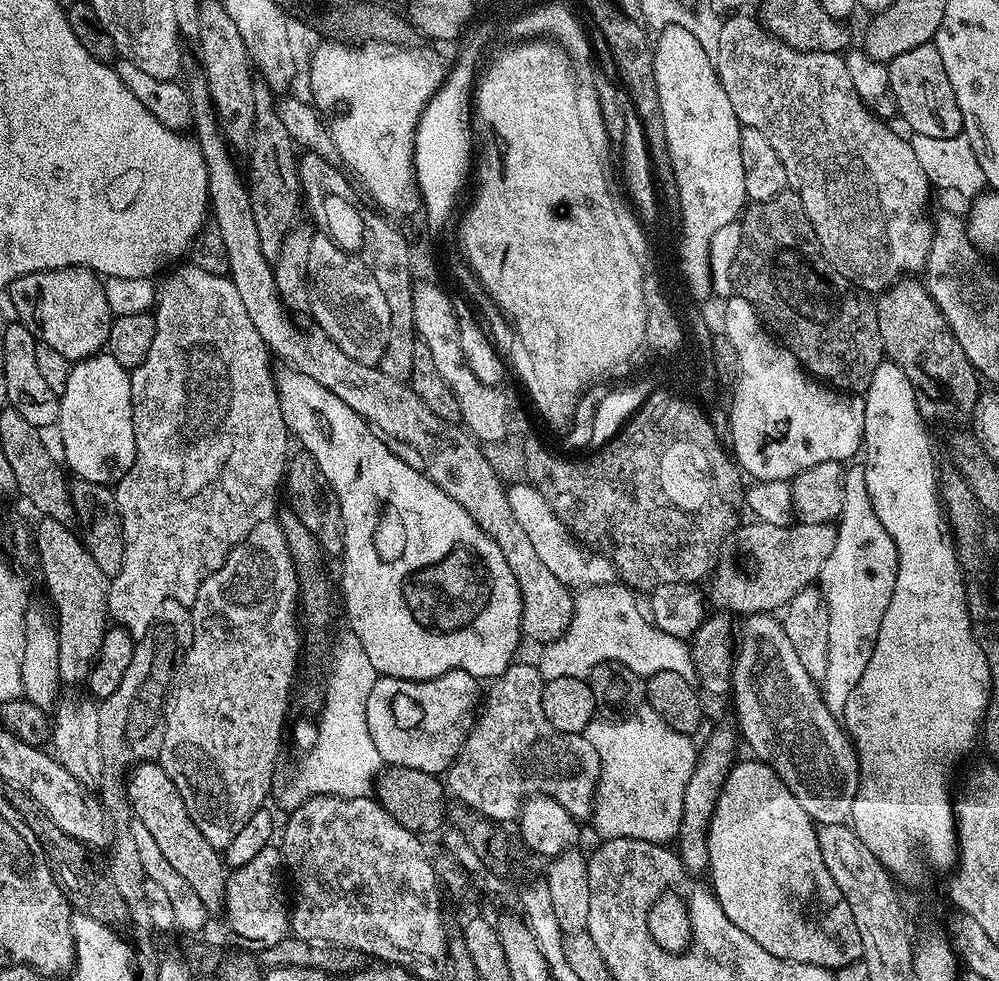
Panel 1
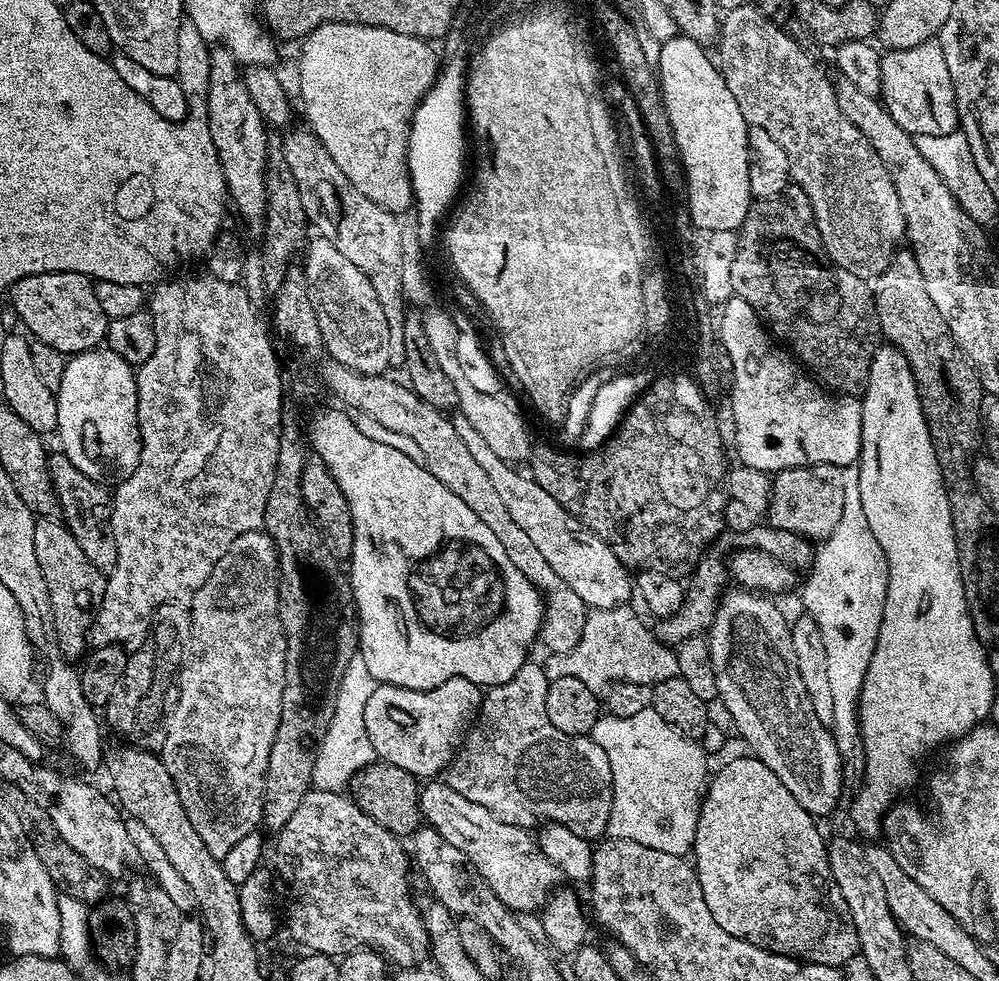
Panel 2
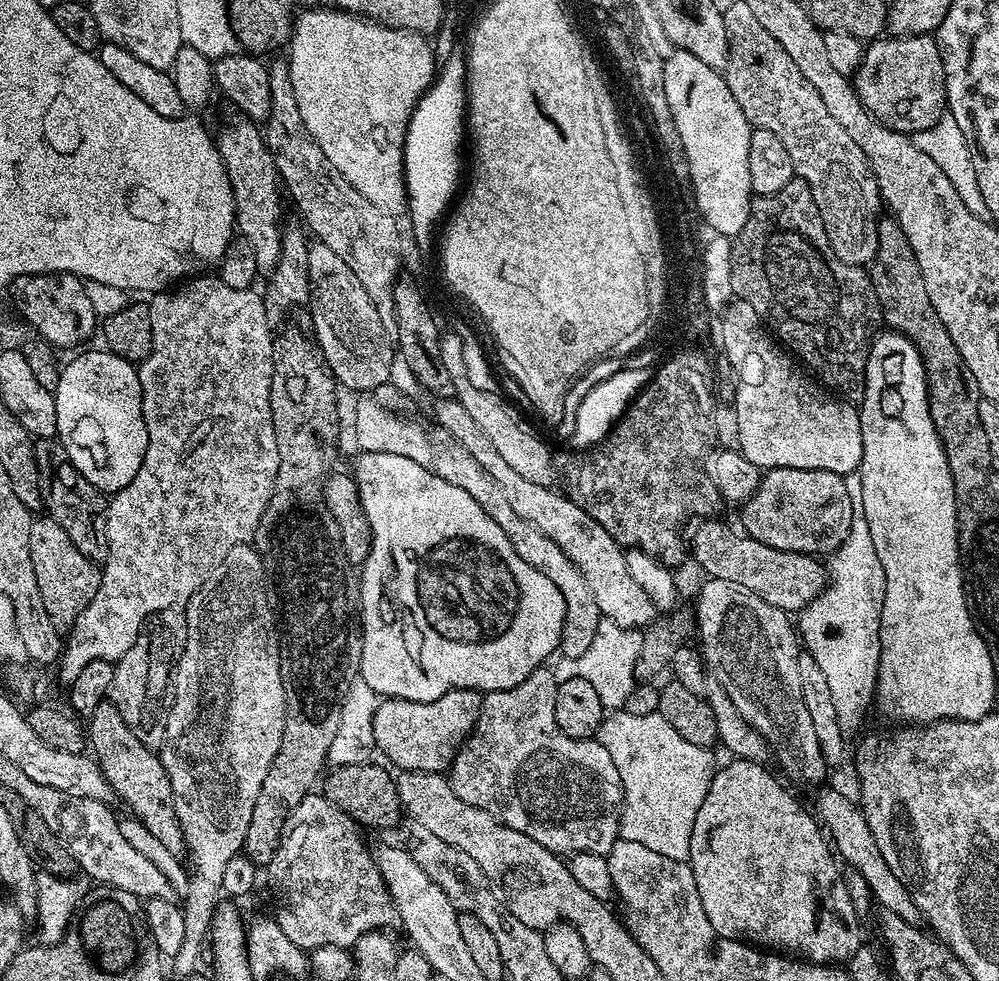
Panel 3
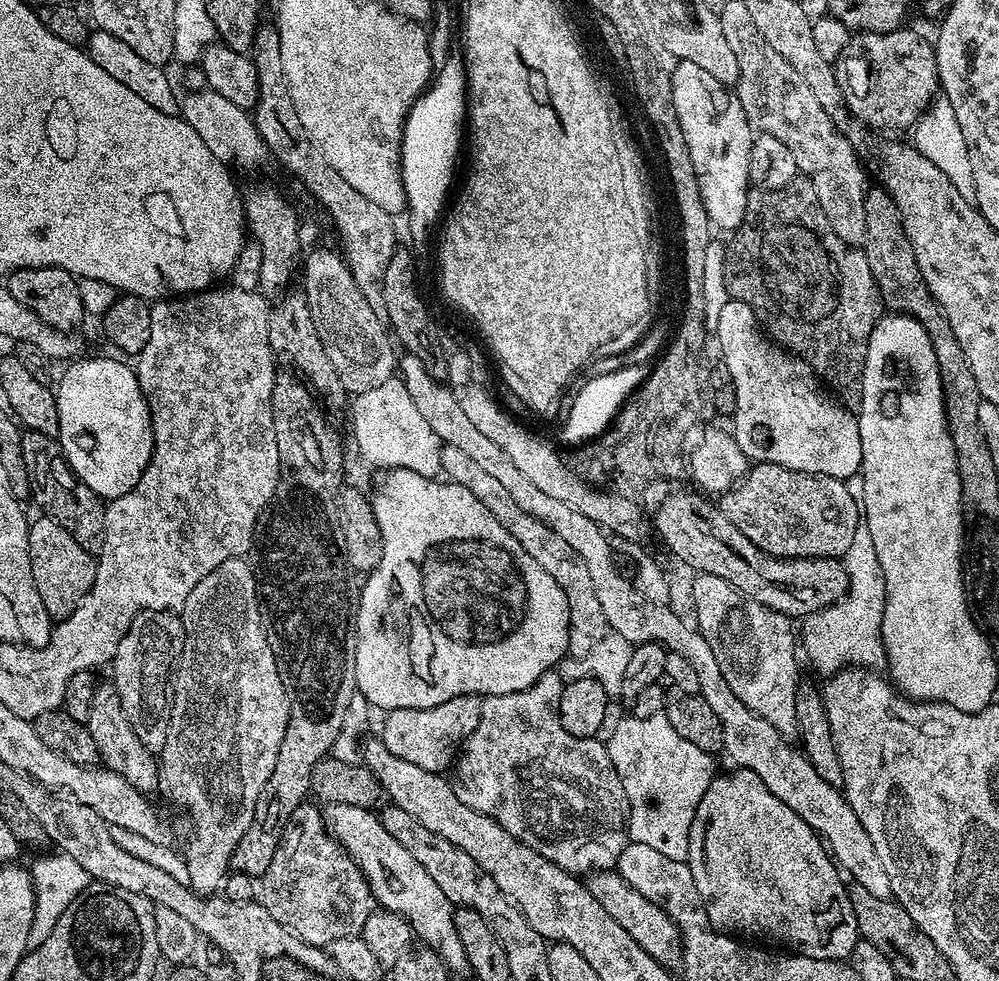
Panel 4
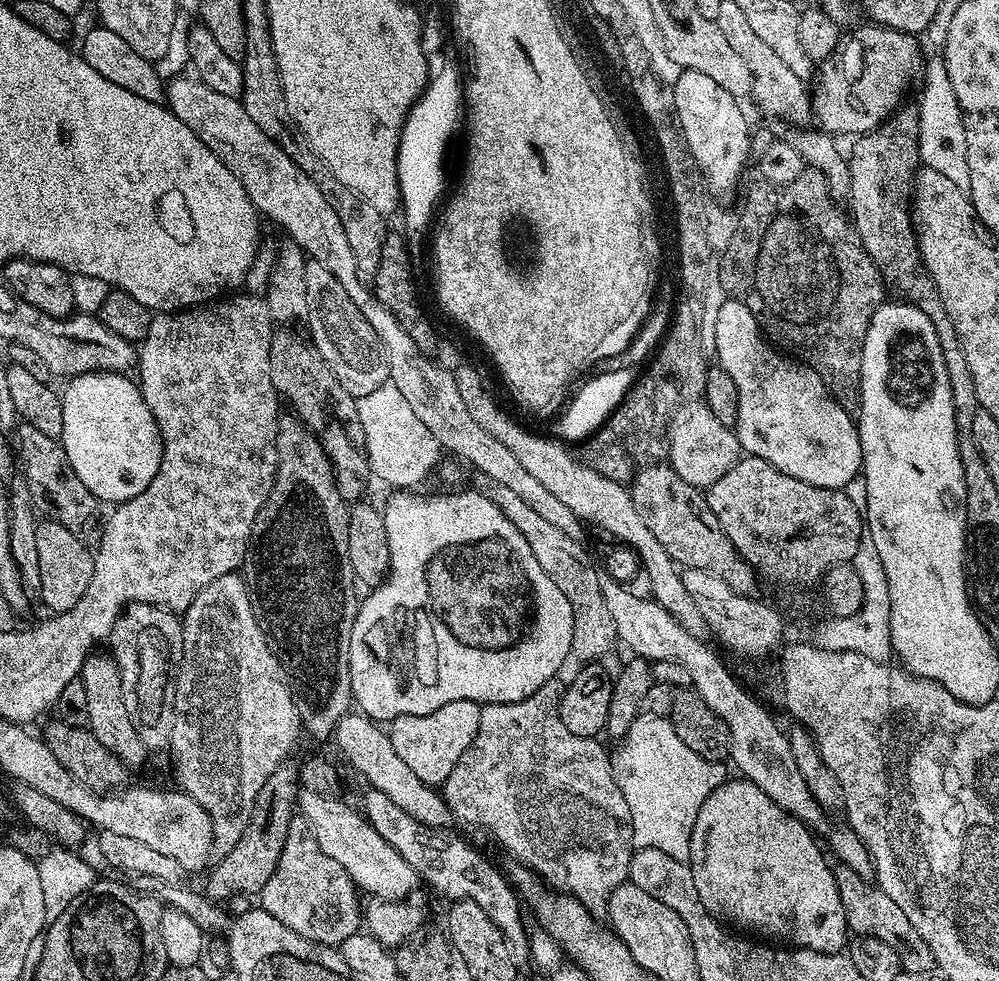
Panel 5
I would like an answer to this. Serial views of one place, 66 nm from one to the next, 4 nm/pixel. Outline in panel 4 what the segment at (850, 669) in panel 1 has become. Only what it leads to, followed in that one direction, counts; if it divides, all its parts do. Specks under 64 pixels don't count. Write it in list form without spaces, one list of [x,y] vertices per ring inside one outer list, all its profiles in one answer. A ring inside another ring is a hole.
[[[863,523],[858,526],[854,542],[850,542],[850,550],[842,557],[842,563],[848,575],[848,593],[838,603],[803,617],[804,629],[798,632],[803,655],[805,652],[823,674],[835,674],[849,666],[856,670],[883,669],[888,662],[882,642],[886,578],[882,566],[878,566],[878,554],[874,554],[870,526]]]

